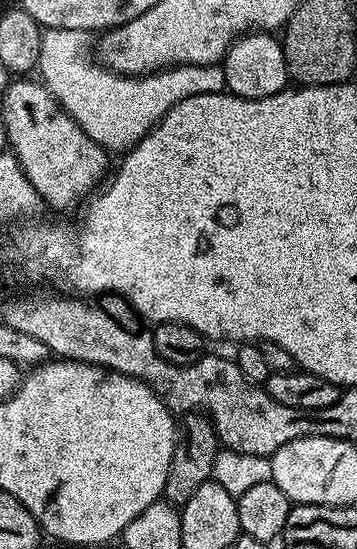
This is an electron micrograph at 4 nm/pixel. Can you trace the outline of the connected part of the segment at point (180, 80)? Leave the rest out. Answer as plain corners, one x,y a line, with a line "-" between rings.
46,29
41,38
37,72
42,83
55,95
55,101
60,108
64,108
73,117
77,126
81,126
81,130
89,134
93,142
97,142
112,153
122,154
132,148
142,136
149,134
149,130
158,124
162,116
169,114
169,110
177,106
177,102
193,98
197,94
217,94
227,87
225,74
219,66
186,64
180,68
152,72
149,76
123,76
119,72
112,72
111,69
103,67
93,55
92,45
91,48
87,45
87,40
88,37
81,30

